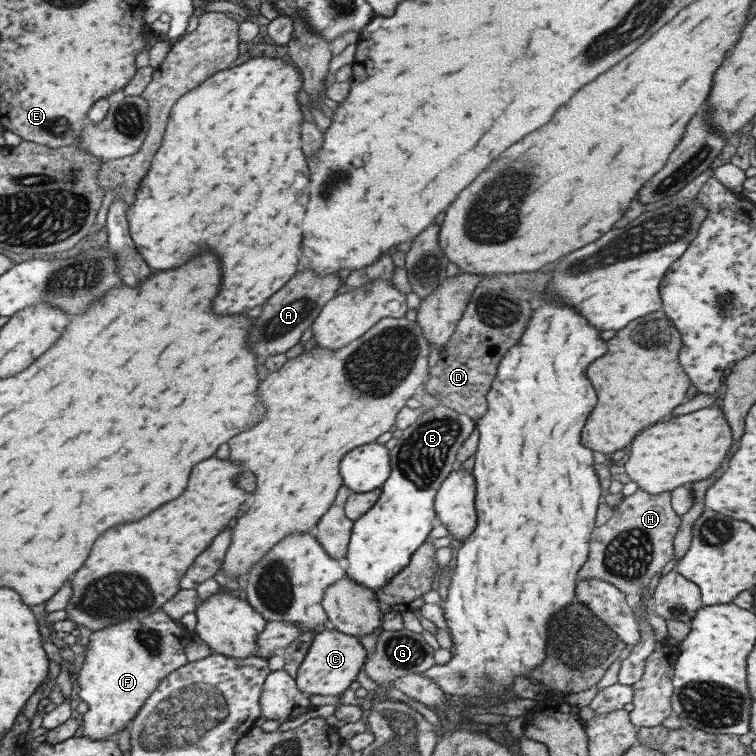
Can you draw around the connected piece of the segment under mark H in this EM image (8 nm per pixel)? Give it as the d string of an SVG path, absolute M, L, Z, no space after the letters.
M638 487L634 494L625 496L618 506L613 508L613 515L606 524L594 528L589 544L589 556L582 570L578 571L577 580L597 578L604 580L624 594L641 594L649 586L650 580L659 574L662 568L673 559L673 542L681 526L681 516L673 511L671 491L650 494Z

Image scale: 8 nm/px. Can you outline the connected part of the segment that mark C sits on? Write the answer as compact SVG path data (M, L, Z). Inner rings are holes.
M322 631L314 635L302 665L297 670L296 684L307 695L321 694L336 696L342 694L366 662L366 648L357 636L347 635L338 631Z

